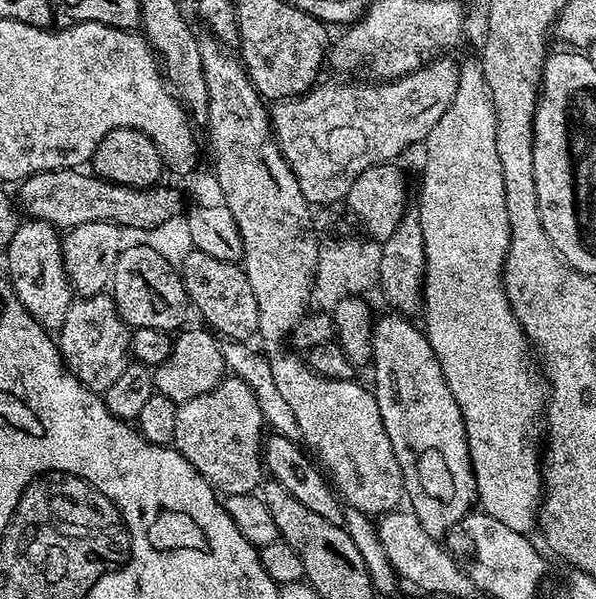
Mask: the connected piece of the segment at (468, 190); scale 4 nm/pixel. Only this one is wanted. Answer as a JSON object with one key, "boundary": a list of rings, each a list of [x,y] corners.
{"boundary":[[[481,59],[461,61],[458,64],[458,85],[456,86],[456,98],[452,98],[452,106],[444,110],[440,122],[432,126],[432,130],[426,135],[424,149],[426,148],[426,169],[422,172],[422,189],[418,192],[418,205],[416,211],[420,218],[420,230],[424,230],[424,258],[426,259],[426,281],[422,287],[422,302],[424,305],[424,331],[436,358],[442,367],[442,373],[446,379],[448,390],[452,390],[452,398],[456,398],[456,406],[460,406],[460,414],[464,418],[466,427],[466,441],[470,451],[470,461],[474,471],[476,482],[476,500],[481,511],[492,514],[504,526],[511,530],[529,533],[530,527],[535,527],[540,516],[540,505],[544,495],[544,481],[542,479],[542,465],[540,463],[540,448],[530,444],[530,435],[534,432],[534,423],[541,421],[544,416],[544,384],[539,373],[530,365],[532,360],[532,348],[526,339],[526,333],[522,331],[520,322],[514,317],[510,303],[506,297],[506,287],[502,285],[502,270],[506,266],[506,255],[510,249],[510,223],[508,222],[508,210],[504,202],[504,174],[500,154],[496,154],[496,110],[488,90],[488,82],[484,82],[484,70]]]}

